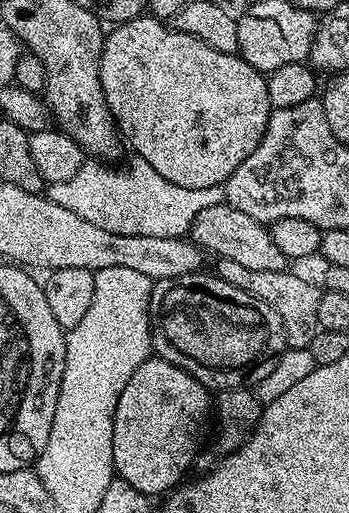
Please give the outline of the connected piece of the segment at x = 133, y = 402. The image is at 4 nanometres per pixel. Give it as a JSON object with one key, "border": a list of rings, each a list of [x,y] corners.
{"border":[[[161,358],[145,360],[132,374],[120,402],[116,402],[116,418],[112,426],[112,462],[117,479],[136,486],[145,496],[161,497],[183,483],[186,471],[194,464],[194,455],[202,444],[206,423],[212,420],[212,396],[207,388],[180,366]]]}

